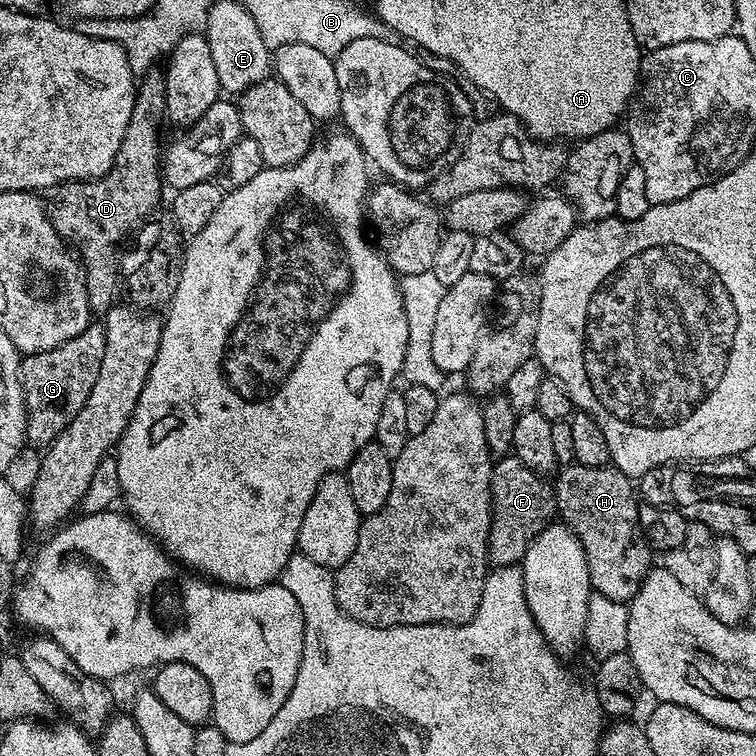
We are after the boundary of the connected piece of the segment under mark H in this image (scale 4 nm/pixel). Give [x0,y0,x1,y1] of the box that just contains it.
[556,462,654,602]

